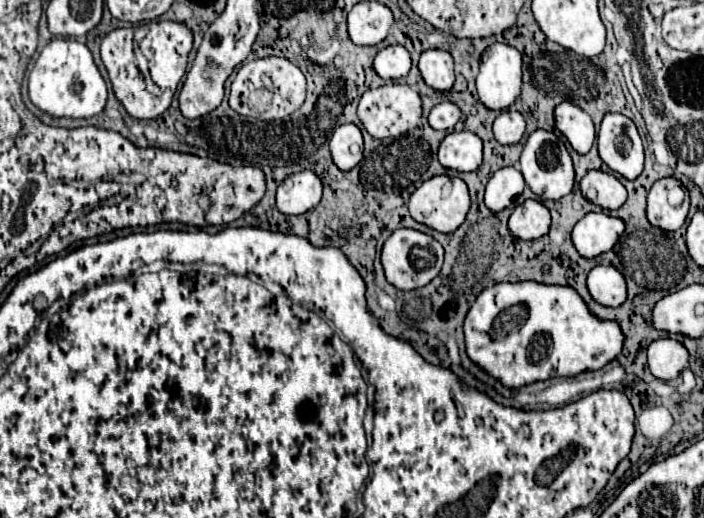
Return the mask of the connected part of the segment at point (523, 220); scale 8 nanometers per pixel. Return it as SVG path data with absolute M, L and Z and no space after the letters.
M526 200L512 212L508 230L520 240L538 240L550 228L550 212L538 200Z

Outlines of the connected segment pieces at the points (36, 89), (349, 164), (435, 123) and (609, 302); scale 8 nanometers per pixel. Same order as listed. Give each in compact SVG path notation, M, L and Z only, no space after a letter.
M56 38L40 52L36 60L28 76L28 94L36 108L54 118L92 118L104 110L106 82L100 76L86 44Z
M342 124L334 130L330 140L330 152L334 164L342 172L348 172L358 166L358 162L362 160L362 150L362 134L354 124Z
M442 102L442 104L434 106L428 114L428 124L434 130L450 132L458 120L460 120L460 108L452 102Z
M594 266L588 274L588 290L602 306L616 308L626 300L626 280L614 266Z

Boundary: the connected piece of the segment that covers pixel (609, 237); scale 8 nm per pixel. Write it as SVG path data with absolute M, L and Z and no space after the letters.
M604 212L586 214L572 230L572 242L582 258L596 258L618 242L624 232L624 222L620 218L608 216Z

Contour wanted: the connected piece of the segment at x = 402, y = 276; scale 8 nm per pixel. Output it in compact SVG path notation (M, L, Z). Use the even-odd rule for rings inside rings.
M400 228L400 230L394 230L390 238L384 242L380 262L384 266L386 280L392 286L396 286L398 290L416 290L420 286L426 286L432 278L438 276L442 268L442 258L444 258L442 244L436 242L432 236L410 228Z

